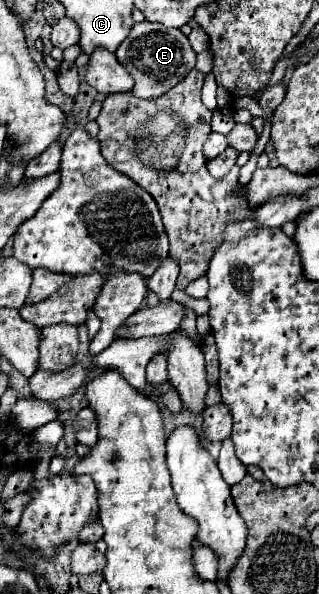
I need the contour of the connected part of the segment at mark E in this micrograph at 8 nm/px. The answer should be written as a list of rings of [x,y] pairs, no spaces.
[[[136,23],[128,39],[118,47],[116,51],[118,61],[130,71],[136,85],[130,93],[142,99],[154,99],[164,95],[168,89],[172,89],[176,83],[188,75],[188,71],[196,65],[196,53],[190,47],[190,41],[186,35],[182,35],[180,29],[170,29],[160,23]]]

